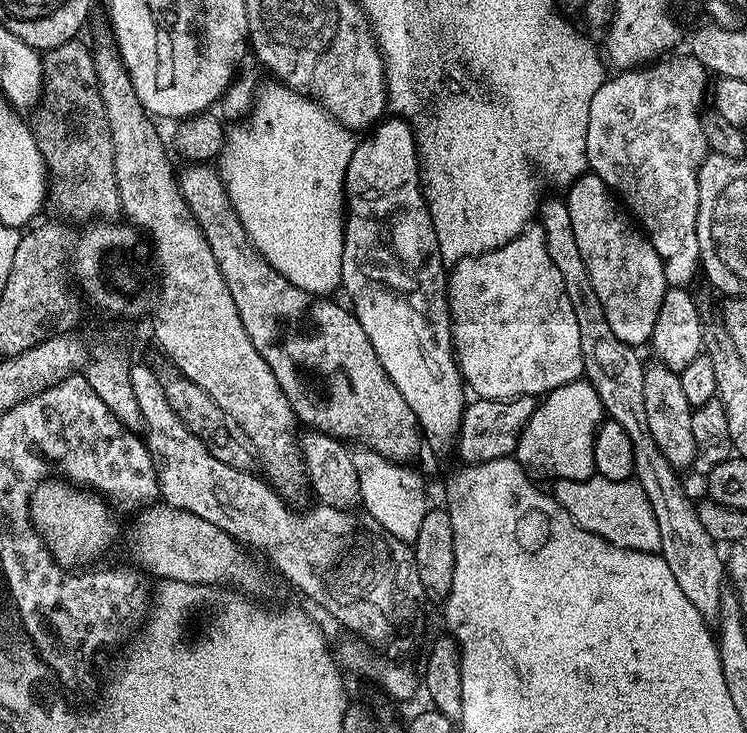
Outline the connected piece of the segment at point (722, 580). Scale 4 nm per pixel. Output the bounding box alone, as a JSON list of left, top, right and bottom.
[574,307,726,621]

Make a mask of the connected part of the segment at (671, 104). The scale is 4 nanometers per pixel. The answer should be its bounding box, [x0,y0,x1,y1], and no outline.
[586,56,709,288]

